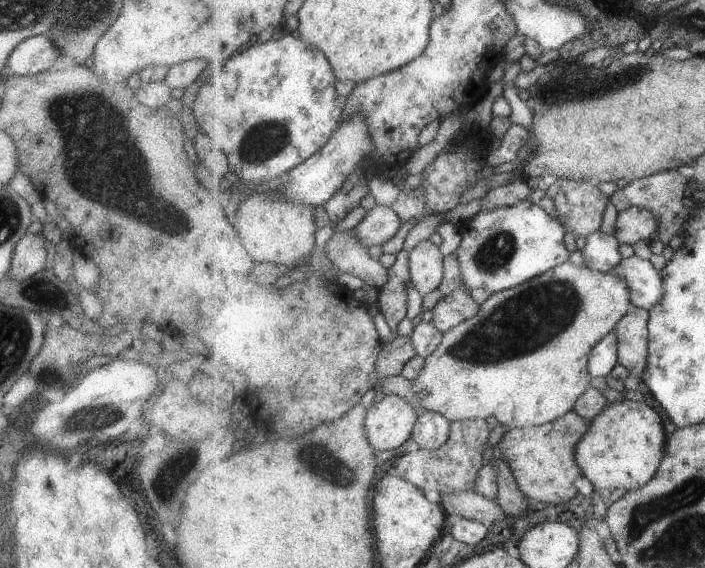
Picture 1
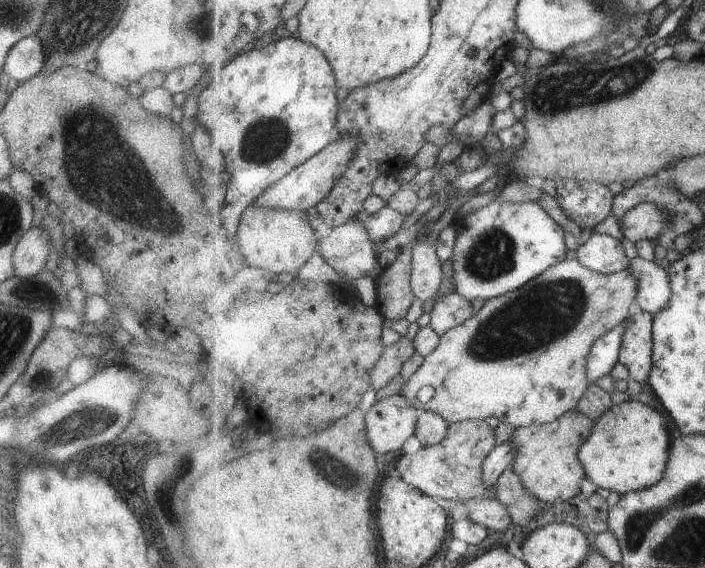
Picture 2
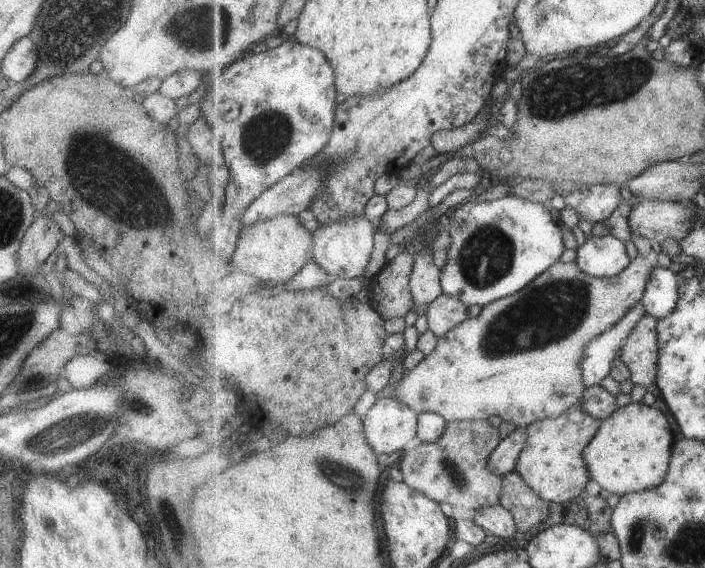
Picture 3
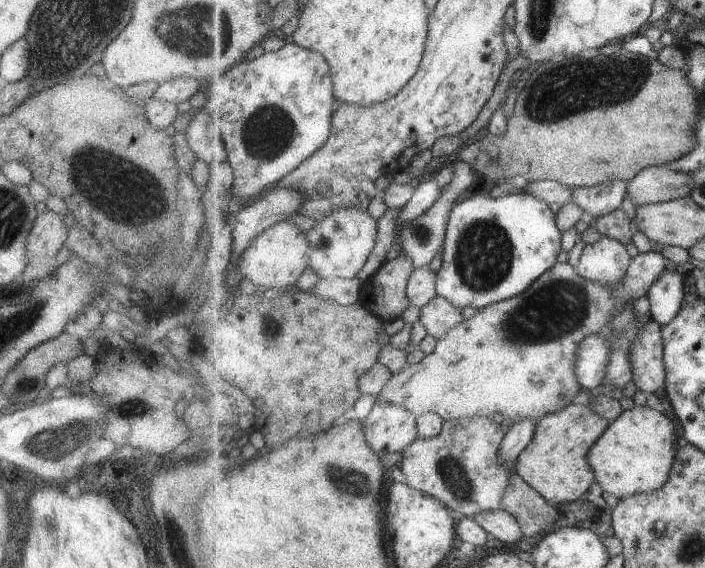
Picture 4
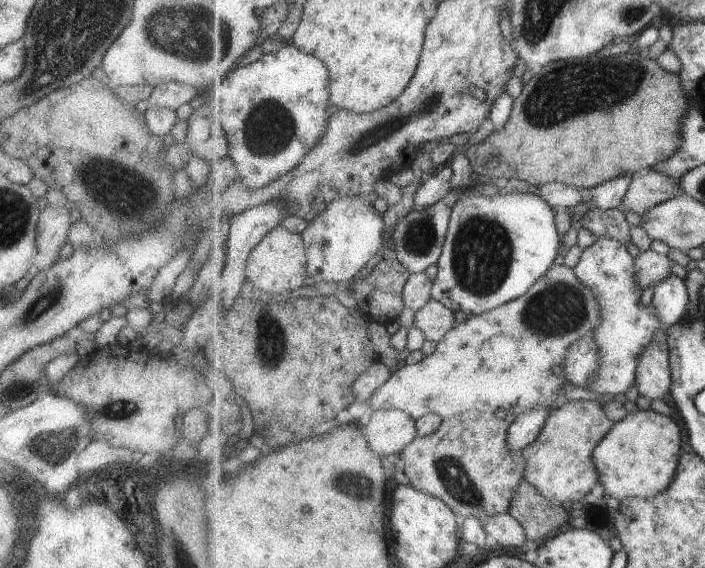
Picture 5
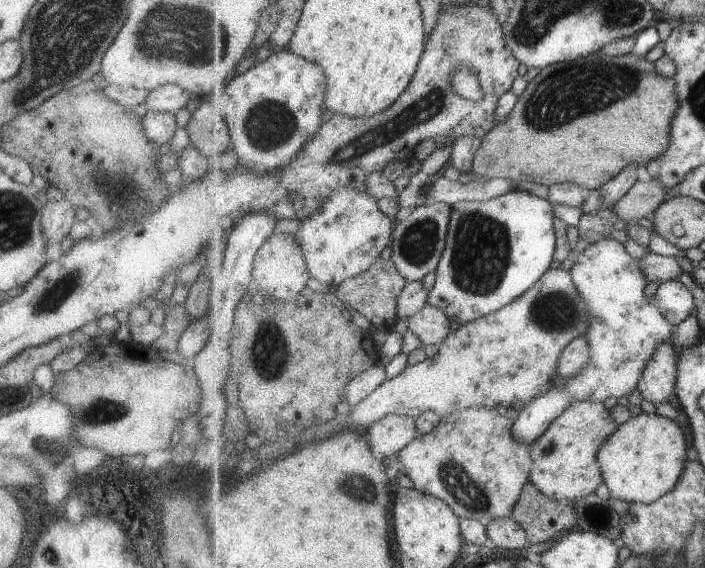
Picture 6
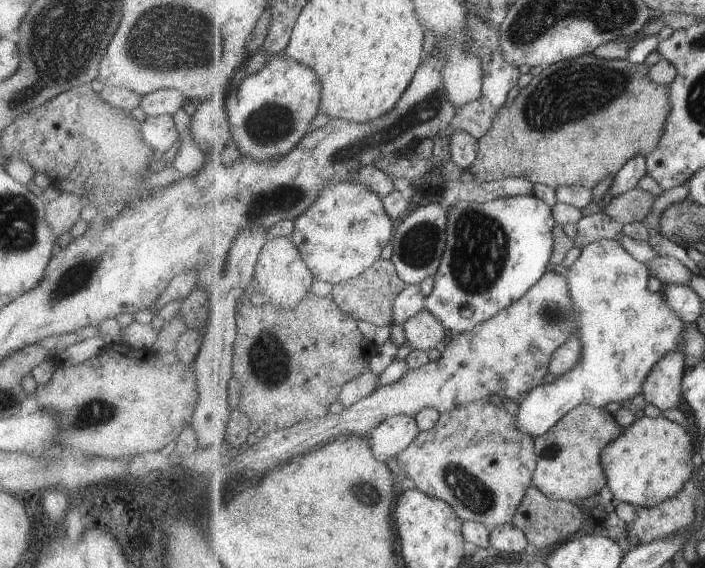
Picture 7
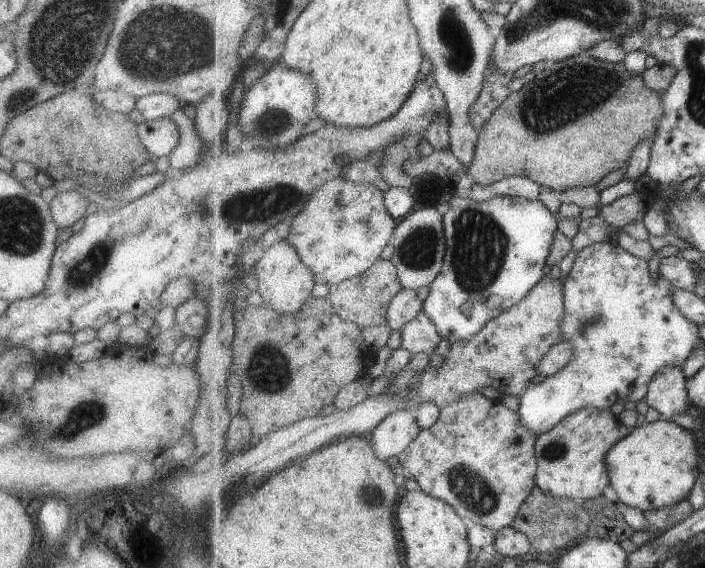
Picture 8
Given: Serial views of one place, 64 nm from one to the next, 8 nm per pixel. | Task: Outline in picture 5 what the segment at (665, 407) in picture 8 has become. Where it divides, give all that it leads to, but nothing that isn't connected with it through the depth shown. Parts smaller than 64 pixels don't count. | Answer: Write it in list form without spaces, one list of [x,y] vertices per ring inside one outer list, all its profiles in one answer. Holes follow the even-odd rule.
[[[657,332],[653,342],[639,358],[635,382],[639,394],[647,396],[649,400],[661,399],[670,392],[673,372],[671,372],[671,348],[666,332]]]

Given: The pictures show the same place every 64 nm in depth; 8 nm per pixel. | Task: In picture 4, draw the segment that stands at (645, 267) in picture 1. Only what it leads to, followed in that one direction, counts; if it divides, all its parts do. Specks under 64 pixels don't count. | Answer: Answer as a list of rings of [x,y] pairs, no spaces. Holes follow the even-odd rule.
[[[665,270],[651,286],[648,292],[650,313],[660,325],[669,324],[685,304],[685,282],[686,276],[677,271]]]

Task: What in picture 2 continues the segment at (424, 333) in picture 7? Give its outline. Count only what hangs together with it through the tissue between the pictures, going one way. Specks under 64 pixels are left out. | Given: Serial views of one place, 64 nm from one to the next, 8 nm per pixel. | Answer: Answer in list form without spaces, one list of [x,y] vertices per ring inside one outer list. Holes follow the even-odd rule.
[[[454,291],[453,293],[439,296],[429,313],[430,325],[437,334],[443,336],[448,330],[463,324],[467,319],[475,316],[473,304],[468,302],[463,294]]]

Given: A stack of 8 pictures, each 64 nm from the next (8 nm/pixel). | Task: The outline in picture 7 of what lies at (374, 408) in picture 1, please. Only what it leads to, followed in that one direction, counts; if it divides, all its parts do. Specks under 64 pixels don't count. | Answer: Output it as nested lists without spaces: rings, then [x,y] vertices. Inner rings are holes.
[[[400,414],[387,418],[370,430],[368,439],[375,458],[381,462],[398,456],[419,436],[420,428],[416,415]]]

